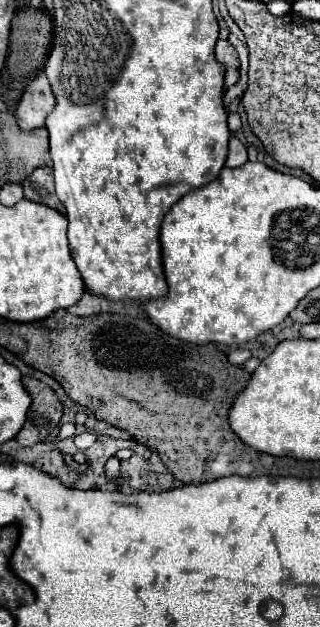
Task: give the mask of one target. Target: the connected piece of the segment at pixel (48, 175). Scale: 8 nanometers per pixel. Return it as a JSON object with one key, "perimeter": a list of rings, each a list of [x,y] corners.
{"perimeter":[[[47,166],[37,168],[29,176],[29,180],[23,182],[23,188],[25,188],[27,200],[45,204],[45,206],[63,214],[63,204],[57,200],[57,194],[55,194],[55,188],[53,188],[53,170],[51,168],[47,168]]]}

